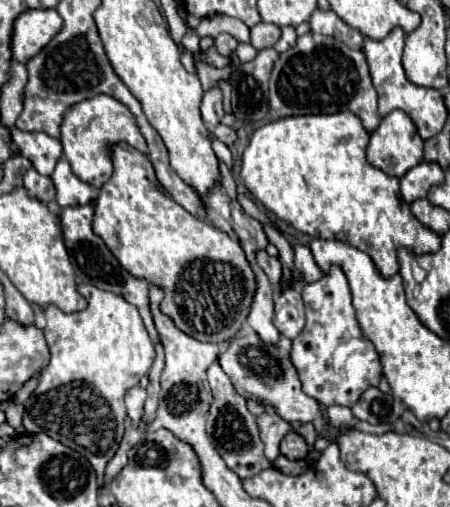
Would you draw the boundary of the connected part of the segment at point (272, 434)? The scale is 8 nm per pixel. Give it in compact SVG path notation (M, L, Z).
M268 411L258 417L258 427L260 427L260 437L264 439L264 451L268 459L274 461L278 457L278 445L284 439L284 435L292 431L292 425L274 411Z

